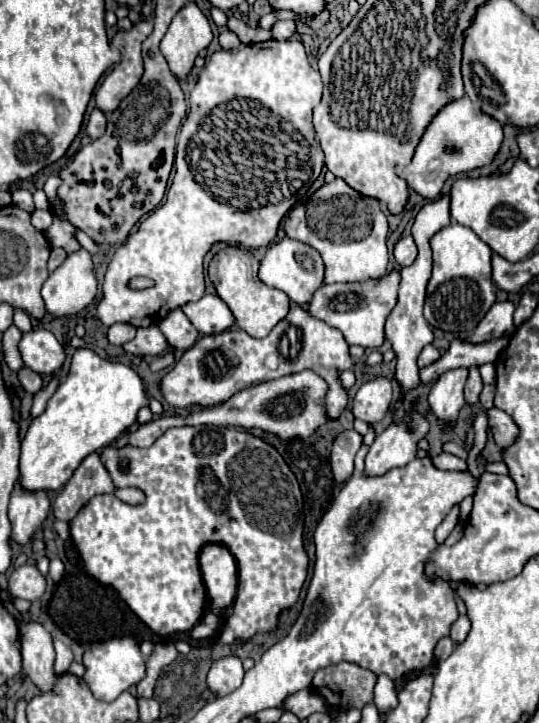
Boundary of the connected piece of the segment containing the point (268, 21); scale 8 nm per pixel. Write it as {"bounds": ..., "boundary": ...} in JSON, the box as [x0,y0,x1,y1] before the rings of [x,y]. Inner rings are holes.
{"bounds":[259,11,313,29],"boundary":[[[271,11],[271,13],[267,13],[259,19],[259,27],[261,29],[271,29],[279,19],[295,19],[295,21],[303,21],[303,23],[313,21],[313,17],[299,17],[299,15],[293,15],[291,11]]]}

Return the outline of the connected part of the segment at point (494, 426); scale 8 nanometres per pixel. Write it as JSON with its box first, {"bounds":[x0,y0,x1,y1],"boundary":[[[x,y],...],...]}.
{"bounds":[487,407,519,449],"boundary":[[[495,407],[487,411],[487,417],[489,417],[489,429],[491,429],[491,433],[493,433],[495,443],[497,443],[501,449],[511,447],[511,445],[517,441],[517,437],[519,437],[519,427],[517,427],[517,423],[515,423],[505,411],[495,409]]]}

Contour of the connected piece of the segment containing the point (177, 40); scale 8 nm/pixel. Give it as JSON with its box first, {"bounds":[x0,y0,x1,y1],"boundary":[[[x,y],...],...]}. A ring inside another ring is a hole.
{"bounds":[161,3,213,81],"boundary":[[[195,3],[185,5],[173,17],[165,37],[161,39],[161,53],[179,81],[191,73],[195,57],[211,43],[211,39],[213,33],[209,21]]]}

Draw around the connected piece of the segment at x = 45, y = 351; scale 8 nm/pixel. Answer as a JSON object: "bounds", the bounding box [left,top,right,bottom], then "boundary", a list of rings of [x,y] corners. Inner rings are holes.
{"bounds":[19,329,65,375],"boundary":[[[35,329],[23,333],[19,341],[19,353],[25,367],[39,375],[53,375],[65,361],[63,345],[47,329]]]}

